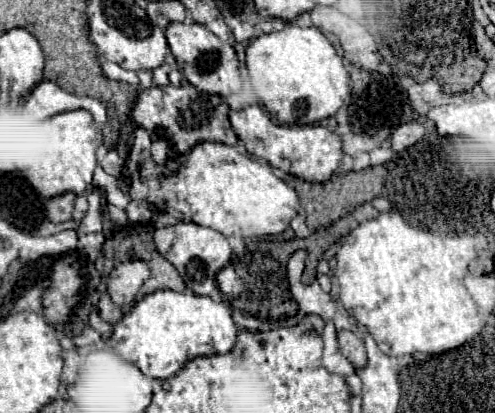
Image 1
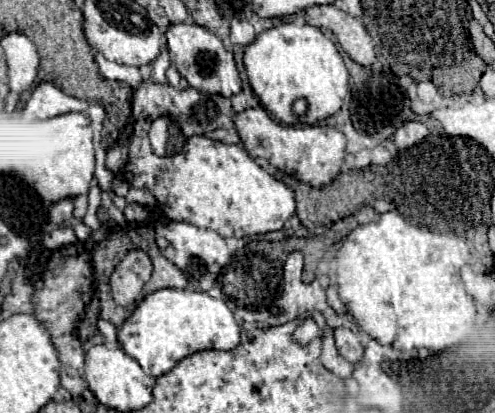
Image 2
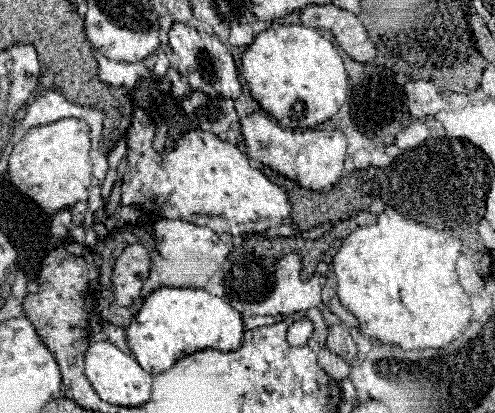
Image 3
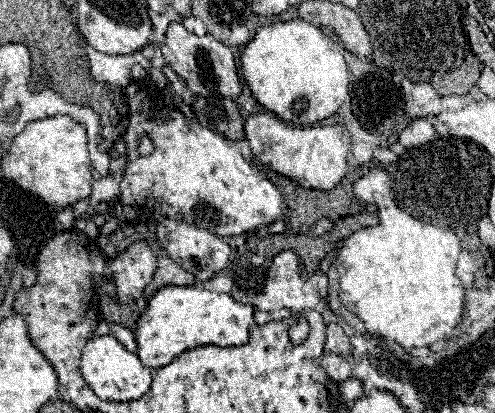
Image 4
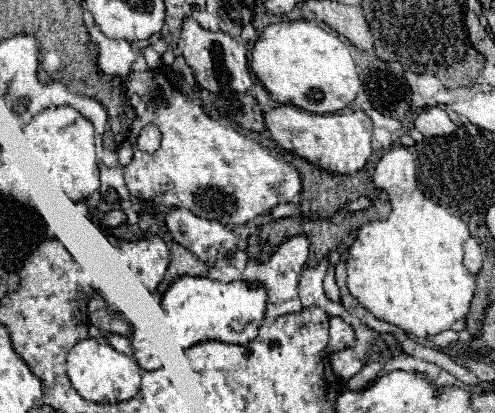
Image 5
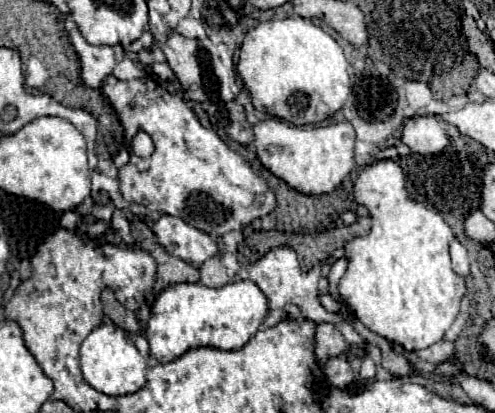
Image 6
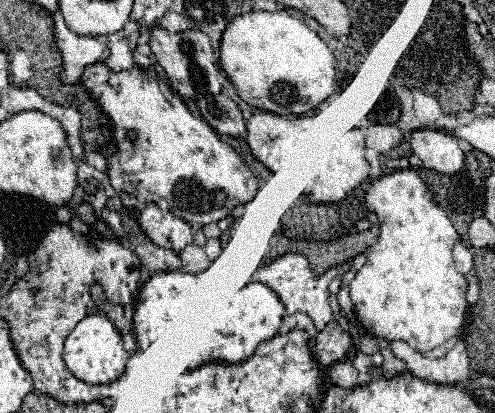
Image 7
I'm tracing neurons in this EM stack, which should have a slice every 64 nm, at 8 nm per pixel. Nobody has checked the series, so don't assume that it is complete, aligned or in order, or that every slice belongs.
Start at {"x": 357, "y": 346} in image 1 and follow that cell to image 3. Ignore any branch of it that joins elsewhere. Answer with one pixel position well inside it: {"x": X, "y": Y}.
{"x": 340, "y": 341}

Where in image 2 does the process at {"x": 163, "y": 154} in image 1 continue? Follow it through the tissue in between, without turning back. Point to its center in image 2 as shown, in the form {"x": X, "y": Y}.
{"x": 158, "y": 134}

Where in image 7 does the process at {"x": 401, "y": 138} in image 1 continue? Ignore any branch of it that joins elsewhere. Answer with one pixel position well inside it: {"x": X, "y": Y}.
{"x": 437, "y": 150}

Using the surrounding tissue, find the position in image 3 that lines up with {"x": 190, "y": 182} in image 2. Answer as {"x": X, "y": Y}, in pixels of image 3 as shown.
{"x": 189, "y": 182}

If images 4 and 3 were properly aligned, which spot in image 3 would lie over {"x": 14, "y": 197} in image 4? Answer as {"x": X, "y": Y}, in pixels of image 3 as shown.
{"x": 12, "y": 204}

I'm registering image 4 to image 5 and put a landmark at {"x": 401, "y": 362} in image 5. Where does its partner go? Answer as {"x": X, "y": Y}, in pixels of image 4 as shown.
{"x": 388, "y": 376}

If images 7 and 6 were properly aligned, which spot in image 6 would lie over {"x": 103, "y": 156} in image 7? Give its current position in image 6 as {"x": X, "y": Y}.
{"x": 115, "y": 165}

